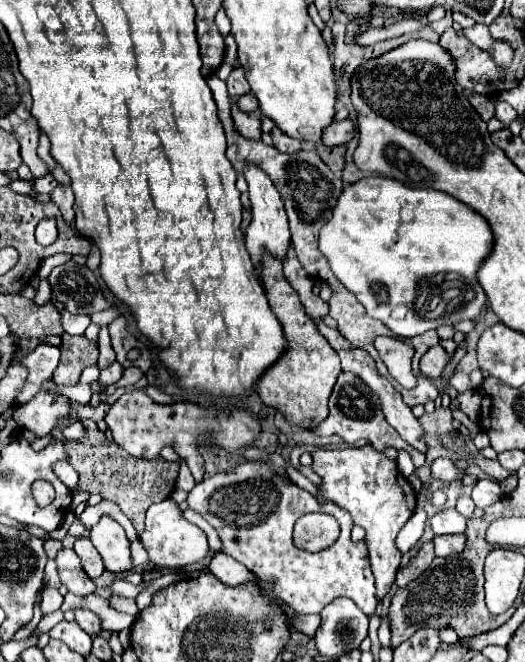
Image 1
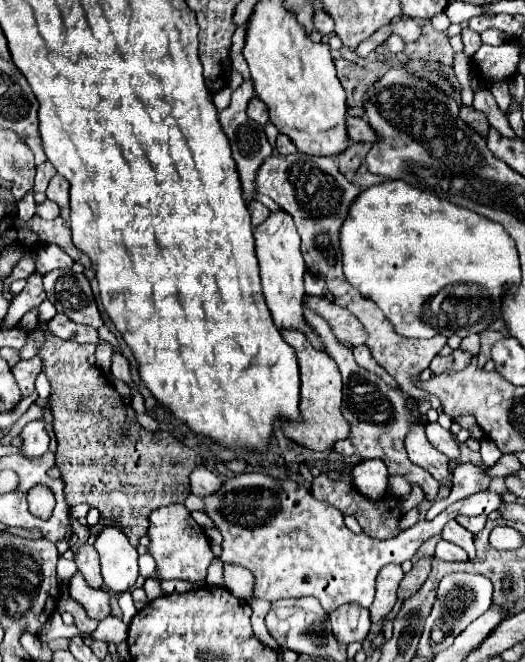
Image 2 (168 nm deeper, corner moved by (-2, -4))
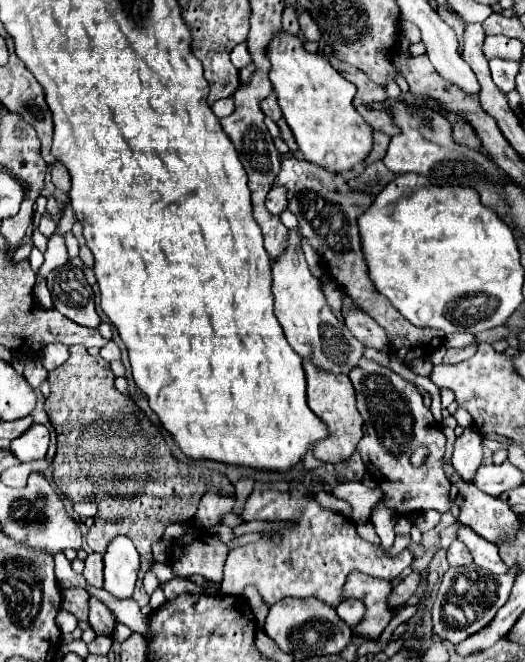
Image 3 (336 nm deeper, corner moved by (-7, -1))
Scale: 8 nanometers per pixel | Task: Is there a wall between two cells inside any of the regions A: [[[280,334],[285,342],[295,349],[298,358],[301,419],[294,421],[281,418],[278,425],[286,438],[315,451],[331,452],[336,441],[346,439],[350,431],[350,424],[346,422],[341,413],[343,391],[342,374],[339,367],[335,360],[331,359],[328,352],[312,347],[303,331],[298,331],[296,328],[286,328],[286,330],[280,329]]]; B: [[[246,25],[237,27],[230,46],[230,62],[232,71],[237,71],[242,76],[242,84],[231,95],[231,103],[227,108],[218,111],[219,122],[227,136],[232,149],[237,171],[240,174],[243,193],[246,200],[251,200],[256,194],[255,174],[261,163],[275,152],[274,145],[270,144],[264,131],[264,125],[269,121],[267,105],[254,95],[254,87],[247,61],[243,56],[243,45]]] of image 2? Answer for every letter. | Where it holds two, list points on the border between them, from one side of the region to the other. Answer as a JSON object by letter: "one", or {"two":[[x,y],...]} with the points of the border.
{"A":"one","B":{"two":[[254,95],[246,103],[245,112],[252,119],[263,125]]}}

